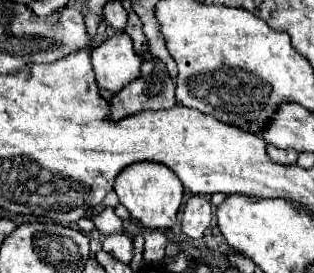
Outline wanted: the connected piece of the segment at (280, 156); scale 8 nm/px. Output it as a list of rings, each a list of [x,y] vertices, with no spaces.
[[[267,145],[267,155],[269,155],[271,161],[281,163],[281,165],[293,165],[297,161],[297,151],[277,149],[277,147],[271,147],[271,145]]]

